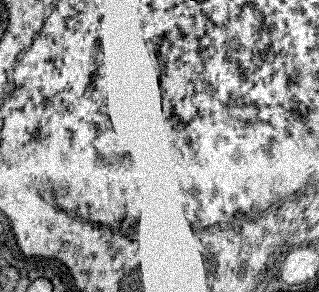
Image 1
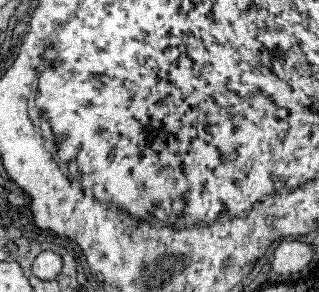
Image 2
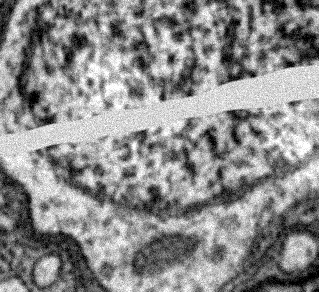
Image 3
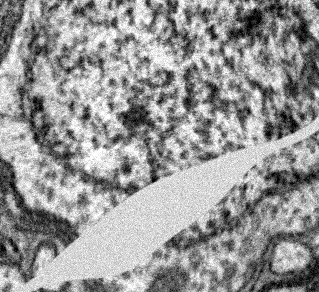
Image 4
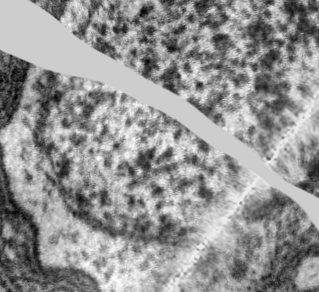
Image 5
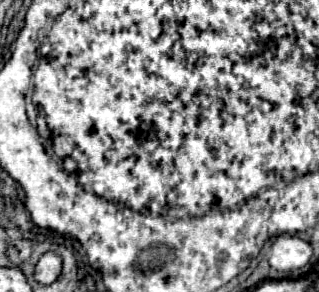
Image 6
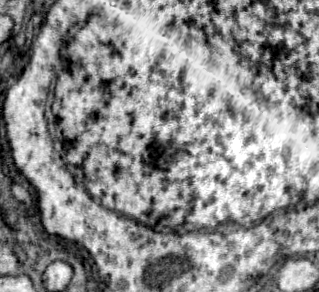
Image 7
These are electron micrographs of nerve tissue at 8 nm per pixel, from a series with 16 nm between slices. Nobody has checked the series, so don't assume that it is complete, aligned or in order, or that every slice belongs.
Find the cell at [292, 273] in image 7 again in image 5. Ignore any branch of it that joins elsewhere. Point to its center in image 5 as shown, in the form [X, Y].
[313, 271]

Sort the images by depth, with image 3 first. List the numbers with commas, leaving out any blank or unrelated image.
3, 5, 1, 7, 2, 6, 4

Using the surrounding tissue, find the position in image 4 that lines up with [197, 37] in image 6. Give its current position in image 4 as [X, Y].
[188, 21]

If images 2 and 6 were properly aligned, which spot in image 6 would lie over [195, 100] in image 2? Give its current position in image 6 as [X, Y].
[188, 96]

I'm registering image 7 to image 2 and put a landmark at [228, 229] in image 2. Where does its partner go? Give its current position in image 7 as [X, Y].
[230, 239]

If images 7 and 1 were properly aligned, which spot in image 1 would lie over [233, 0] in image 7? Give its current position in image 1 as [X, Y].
[226, 9]

